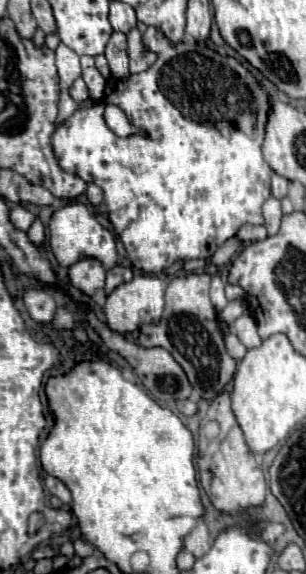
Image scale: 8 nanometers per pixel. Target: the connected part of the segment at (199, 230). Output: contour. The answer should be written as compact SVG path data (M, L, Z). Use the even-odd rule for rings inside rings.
M148 26L142 39L144 47L156 51L160 59L170 59L156 61L150 69L120 79L118 89L114 87L104 101L76 109L74 115L54 131L52 145L64 171L104 191L108 219L120 235L132 265L142 273L160 275L162 269L176 261L210 259L216 249L246 223L264 225L262 205L270 197L272 169L262 157L262 143L272 99L242 63L232 63L230 67L222 55L208 47L200 47L194 41L172 45L153 26ZM110 101L120 105L133 124L148 135L116 137L102 119L104 105Z

